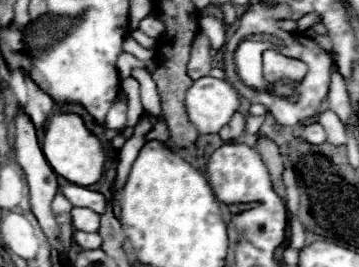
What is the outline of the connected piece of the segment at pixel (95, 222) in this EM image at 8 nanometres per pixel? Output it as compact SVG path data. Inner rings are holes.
M75 207L71 211L71 217L73 217L73 227L79 229L79 231L89 231L89 233L95 233L99 231L99 225L101 225L101 215L91 211L91 209L83 209L83 207Z

